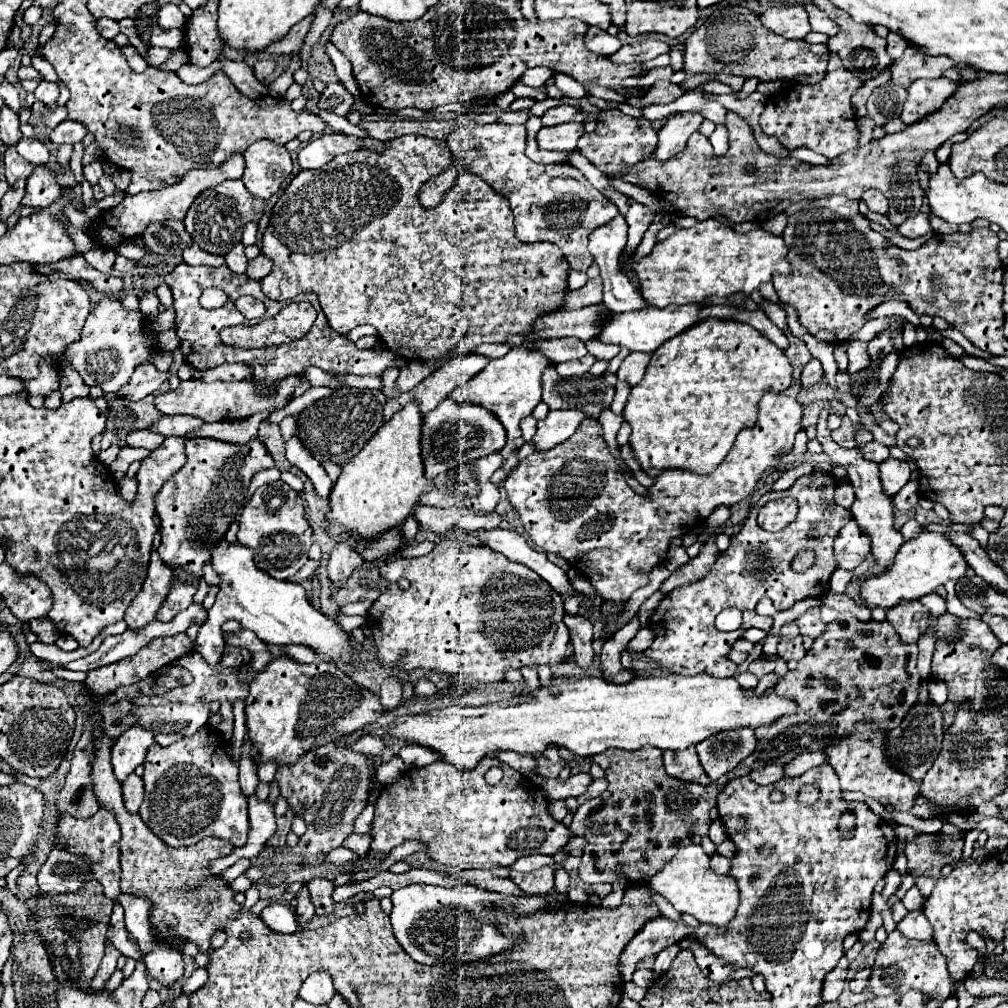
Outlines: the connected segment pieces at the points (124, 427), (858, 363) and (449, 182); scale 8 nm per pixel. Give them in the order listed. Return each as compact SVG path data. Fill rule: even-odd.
M109 396L107 430L103 432L101 450L107 450L113 442L125 446L125 436L133 430L149 428L161 418L161 412L153 404L155 396L147 396L139 402L129 402L117 396Z
M853 340L849 344L849 348L847 348L847 354L849 354L849 372L851 374L869 366L869 352L867 352L867 344L865 342Z
M449 166L447 170L441 172L441 176L431 178L429 182L425 182L425 186L421 186L421 194L419 194L419 202L425 208L433 208L437 206L437 202L441 202L441 196L455 184L459 170Z

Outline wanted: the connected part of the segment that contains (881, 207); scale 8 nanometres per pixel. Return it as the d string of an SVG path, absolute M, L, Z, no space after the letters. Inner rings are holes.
M867 190L863 194L863 200L867 202L869 210L873 210L873 212L879 212L879 214L887 214L889 212L889 202L879 190Z

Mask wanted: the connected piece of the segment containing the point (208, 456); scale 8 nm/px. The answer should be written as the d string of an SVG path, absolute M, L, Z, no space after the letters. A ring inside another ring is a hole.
M193 438L185 442L185 454L185 466L175 472L155 496L157 514L161 518L161 546L157 552L161 554L165 566L173 570L169 598L165 598L165 606L157 612L157 620L161 622L169 622L191 604L201 580L201 568L209 562L213 544L225 536L231 522L247 502L251 478L261 470L273 468L273 458L259 438L243 446L221 440Z

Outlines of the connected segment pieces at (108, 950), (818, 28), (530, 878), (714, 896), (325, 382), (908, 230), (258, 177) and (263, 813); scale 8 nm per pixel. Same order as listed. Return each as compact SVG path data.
M105 946L103 960L101 960L101 966L97 970L97 974L93 976L91 980L91 990L101 990L105 986L105 982L111 978L111 974L115 972L117 961L121 956L120 952L117 952L117 948L113 946Z
M807 4L805 10L809 14L809 24L811 24L813 32L823 32L827 36L835 36L837 34L839 26L831 18L827 18L827 14L821 12L815 4Z
M545 866L545 868L539 868L539 870L533 870L533 872L527 872L527 874L521 874L517 870L511 870L511 876L509 876L525 894L549 894L553 892L553 868L551 866Z
M701 844L681 848L677 856L647 882L647 886L653 892L661 894L667 902L671 902L677 912L687 912L705 924L727 926L739 906L737 882L729 876L719 876L709 868L709 856L701 848Z
M315 366L307 368L305 378L307 378L307 382L311 382L311 386L325 386L325 388L331 388L331 390L339 390L343 386L339 380L331 378L331 374L327 374L327 372L323 372L321 368L315 368Z
M927 210L925 212L919 212L917 216L905 220L901 226L897 226L897 232L905 238L917 238L917 236L923 236L927 232L931 232L931 226L929 226L929 214Z
M259 140L251 144L245 154L245 188L261 200L269 200L279 186L289 178L293 170L291 154L285 146L277 146L269 140Z
M255 796L249 798L249 842L243 848L235 848L235 852L229 856L233 860L239 860L241 856L245 858L255 858L261 848L265 846L265 840L271 838L271 834L276 832L276 816L273 814L273 806L269 802L261 802Z

